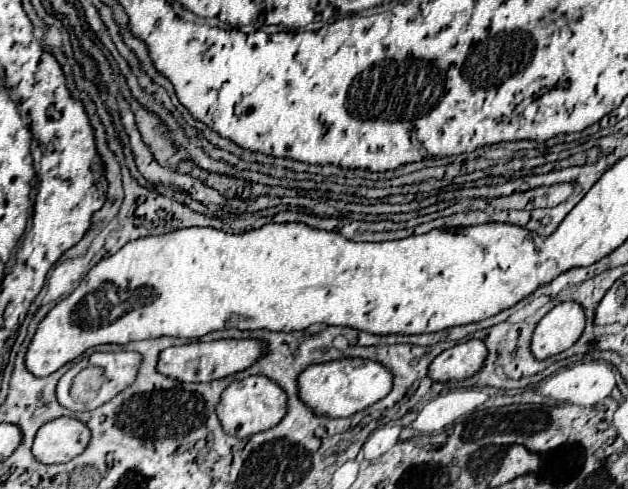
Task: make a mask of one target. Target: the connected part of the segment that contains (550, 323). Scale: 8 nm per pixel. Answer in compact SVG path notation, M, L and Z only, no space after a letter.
M576 302L556 304L534 328L530 350L536 360L568 350L584 332L584 310Z

